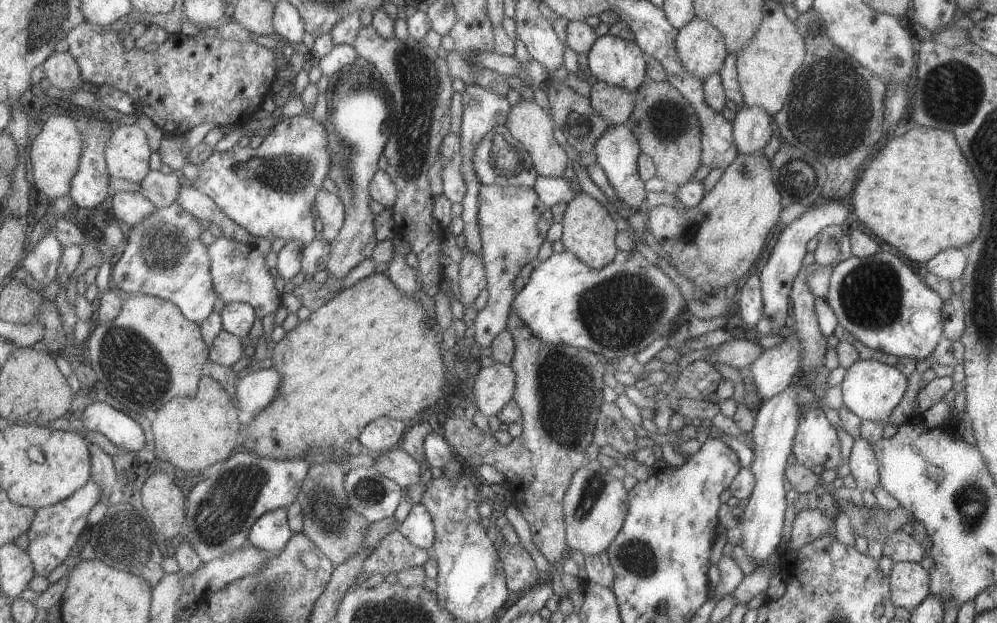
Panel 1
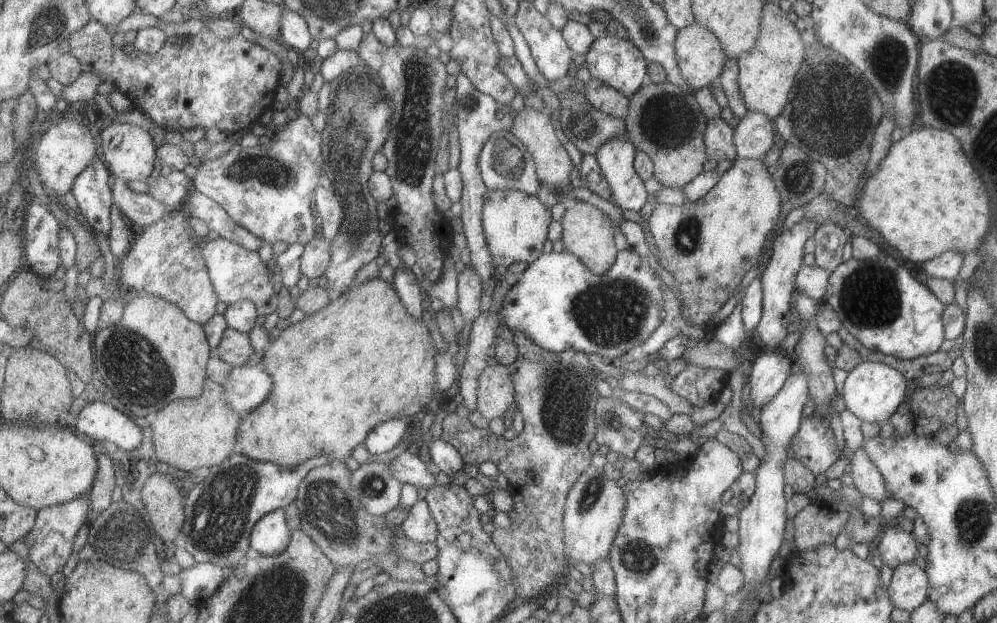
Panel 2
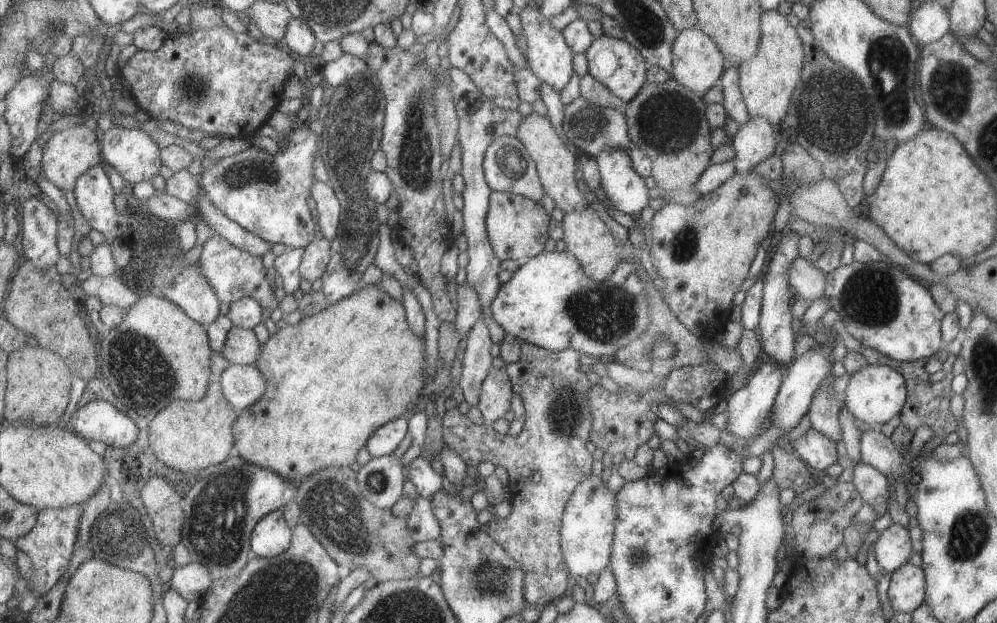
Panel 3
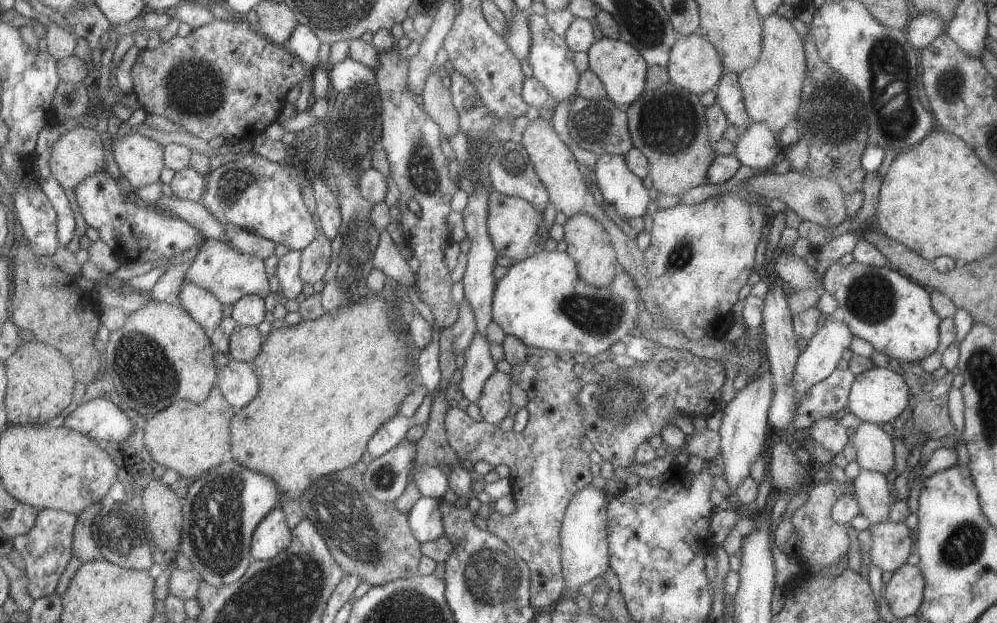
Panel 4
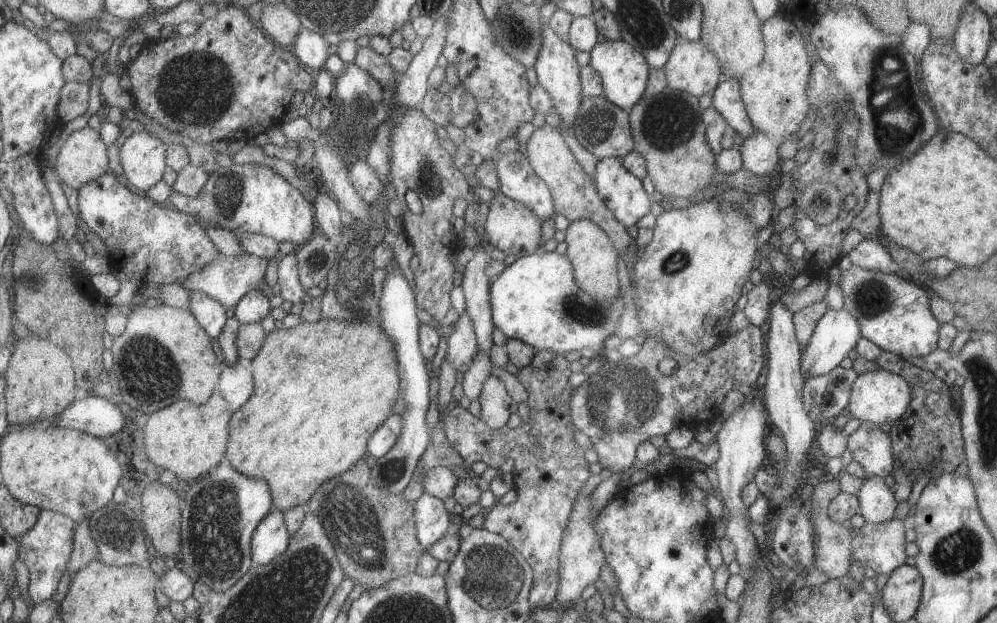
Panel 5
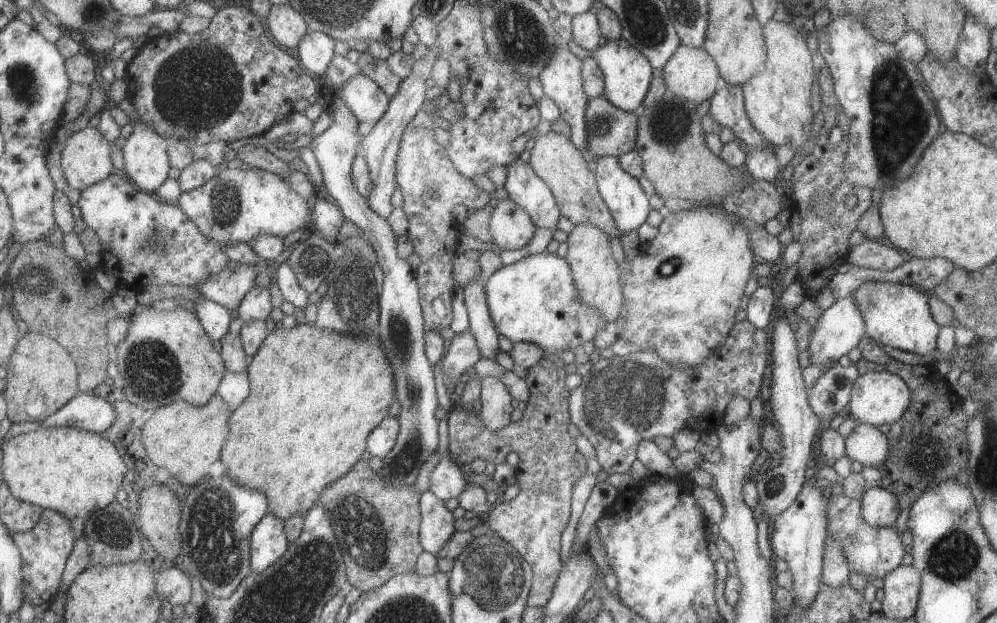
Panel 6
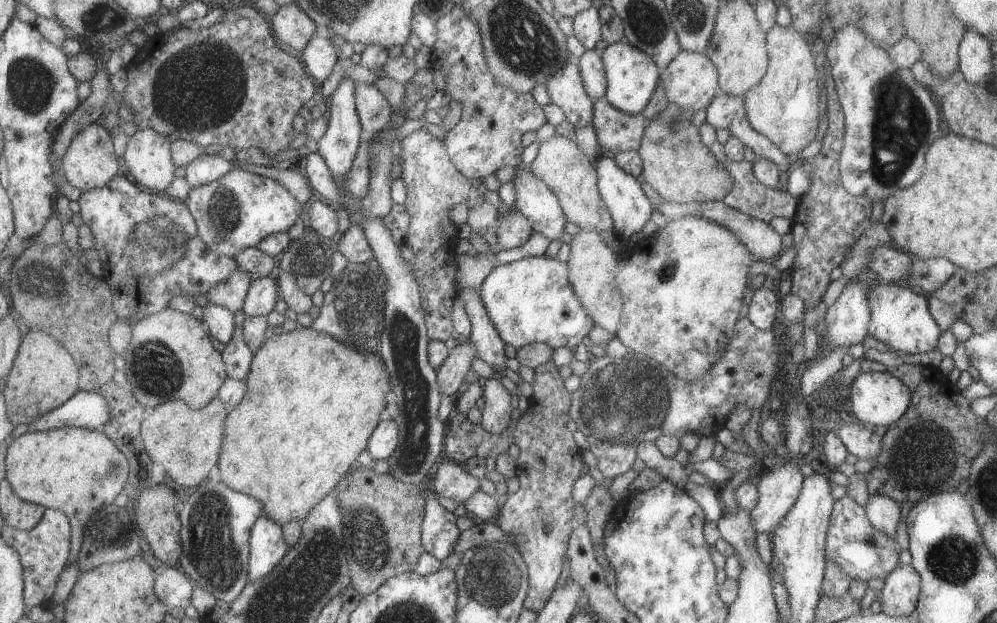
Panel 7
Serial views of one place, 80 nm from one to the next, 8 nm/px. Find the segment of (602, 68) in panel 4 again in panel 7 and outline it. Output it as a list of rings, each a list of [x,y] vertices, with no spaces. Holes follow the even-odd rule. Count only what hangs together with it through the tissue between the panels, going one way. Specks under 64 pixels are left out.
[[[625,40],[608,44],[599,54],[606,74],[606,91],[604,97],[616,109],[625,114],[640,113],[647,101],[652,97],[653,89],[659,81],[658,66],[638,48],[631,46]]]

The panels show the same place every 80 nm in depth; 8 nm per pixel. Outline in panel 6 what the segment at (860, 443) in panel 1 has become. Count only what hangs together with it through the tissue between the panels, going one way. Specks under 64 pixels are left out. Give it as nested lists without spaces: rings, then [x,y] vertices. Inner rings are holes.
[[[877,484],[869,485],[861,495],[861,518],[874,527],[893,527],[900,512],[896,496]]]

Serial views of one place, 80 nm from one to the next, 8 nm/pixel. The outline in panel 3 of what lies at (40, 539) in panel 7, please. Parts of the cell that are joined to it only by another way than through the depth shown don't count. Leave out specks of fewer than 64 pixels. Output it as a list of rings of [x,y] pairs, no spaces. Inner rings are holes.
[[[74,504],[65,508],[48,508],[39,513],[38,525],[29,534],[18,538],[15,544],[25,552],[33,564],[31,584],[33,592],[45,596],[67,574],[75,544],[80,540],[80,526],[85,506]]]

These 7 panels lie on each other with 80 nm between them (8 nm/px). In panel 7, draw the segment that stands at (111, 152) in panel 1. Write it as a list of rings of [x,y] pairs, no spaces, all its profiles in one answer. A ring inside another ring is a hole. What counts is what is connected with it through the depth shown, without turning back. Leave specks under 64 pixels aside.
[[[152,128],[138,129],[127,142],[123,155],[125,158],[124,171],[137,183],[164,194],[168,186],[174,181],[173,172],[177,167],[172,158],[171,140],[172,137],[167,133],[158,132]]]

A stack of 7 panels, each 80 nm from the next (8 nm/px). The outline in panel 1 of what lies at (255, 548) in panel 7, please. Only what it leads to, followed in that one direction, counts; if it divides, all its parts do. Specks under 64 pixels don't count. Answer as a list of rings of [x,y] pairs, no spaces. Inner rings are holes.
[[[287,508],[267,512],[251,528],[250,543],[267,552],[282,552],[294,538]]]

